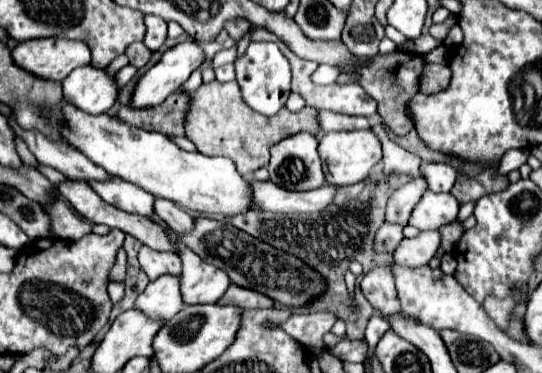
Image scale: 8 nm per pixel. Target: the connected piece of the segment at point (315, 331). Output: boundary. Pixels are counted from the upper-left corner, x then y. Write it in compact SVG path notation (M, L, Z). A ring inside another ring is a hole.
M315 311L315 313L295 313L289 321L283 323L283 329L303 343L303 347L317 355L325 349L323 335L331 331L337 315L331 311Z

